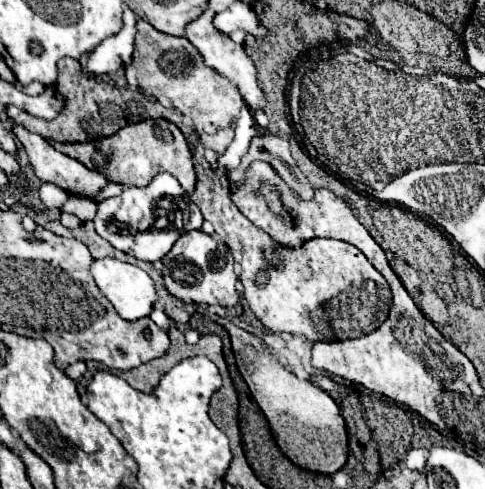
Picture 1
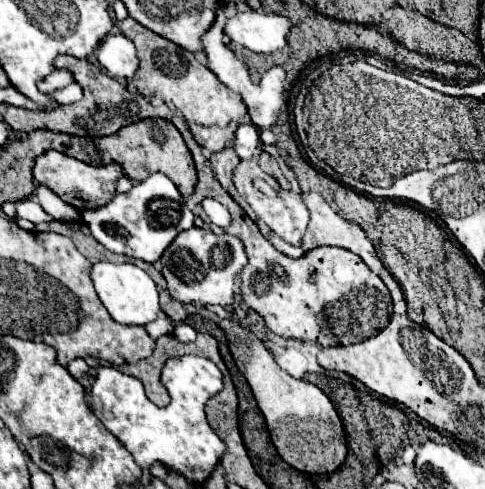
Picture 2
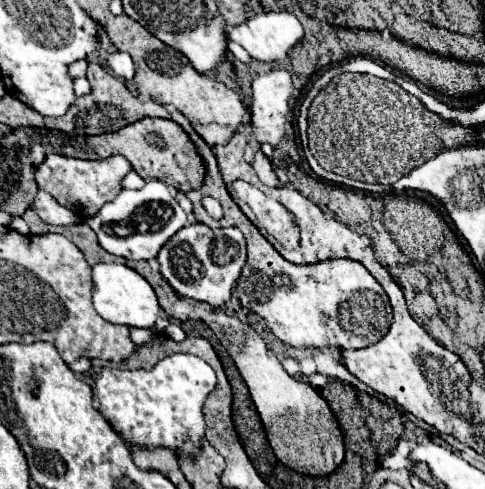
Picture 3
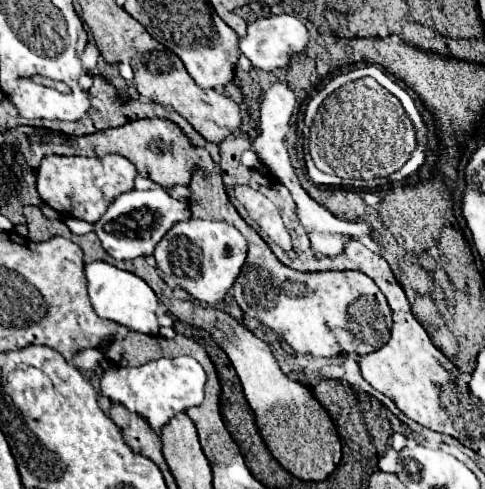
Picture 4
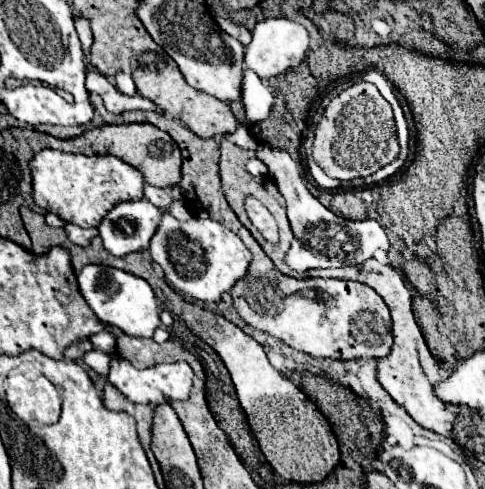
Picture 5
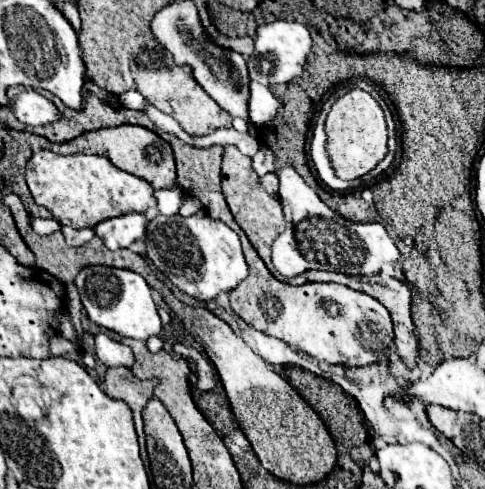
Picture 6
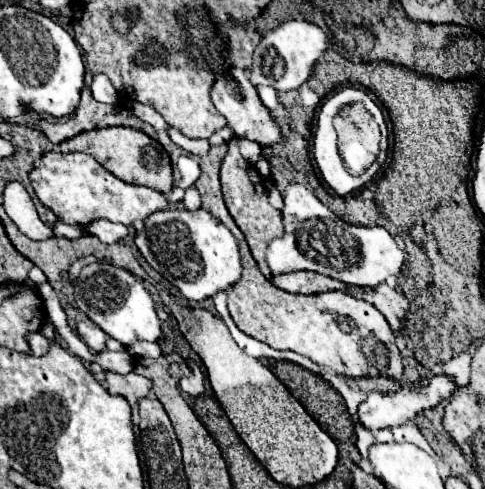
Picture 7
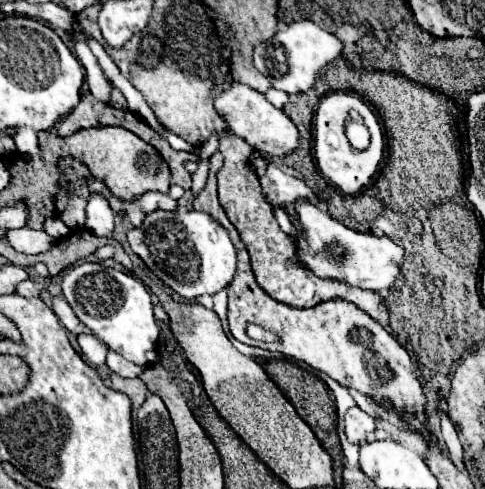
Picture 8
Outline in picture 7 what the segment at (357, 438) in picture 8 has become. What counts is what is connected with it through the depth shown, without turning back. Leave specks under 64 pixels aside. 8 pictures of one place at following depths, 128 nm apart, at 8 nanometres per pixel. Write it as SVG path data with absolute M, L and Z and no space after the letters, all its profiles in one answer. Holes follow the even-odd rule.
M438 374L438 376L426 378L422 384L414 384L412 388L400 388L396 394L372 392L372 394L368 394L366 402L362 402L362 404L358 406L358 422L360 422L362 426L366 426L368 430L380 430L380 428L400 426L400 424L408 422L410 418L414 418L414 414L422 412L424 408L432 408L432 406L450 402L450 398L452 398L452 394L456 392L456 388L458 388L458 386L456 386L448 376Z

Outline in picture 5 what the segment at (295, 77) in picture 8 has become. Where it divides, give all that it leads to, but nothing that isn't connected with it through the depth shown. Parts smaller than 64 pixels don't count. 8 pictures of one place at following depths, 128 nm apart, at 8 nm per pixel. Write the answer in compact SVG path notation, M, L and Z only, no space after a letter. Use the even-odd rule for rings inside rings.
M268 18L256 24L252 30L252 42L246 46L246 68L256 72L260 78L272 78L278 74L284 74L292 68L298 68L304 60L308 50L308 32L302 24L288 20L288 18Z

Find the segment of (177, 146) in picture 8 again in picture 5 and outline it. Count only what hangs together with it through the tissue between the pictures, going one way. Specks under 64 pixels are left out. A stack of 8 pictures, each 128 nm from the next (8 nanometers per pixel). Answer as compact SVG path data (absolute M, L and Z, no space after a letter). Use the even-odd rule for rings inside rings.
M118 72L118 74L116 74L116 88L118 88L122 94L126 94L126 96L134 96L134 94L136 94L134 82L132 82L130 76L124 74L124 72Z

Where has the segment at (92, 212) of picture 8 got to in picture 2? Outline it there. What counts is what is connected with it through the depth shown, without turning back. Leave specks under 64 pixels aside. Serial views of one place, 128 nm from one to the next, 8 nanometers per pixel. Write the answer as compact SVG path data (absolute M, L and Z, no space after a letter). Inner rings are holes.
M156 172L152 176L148 176L146 180L138 182L132 186L132 190L128 190L126 194L118 194L114 196L112 202L108 202L106 206L102 208L96 208L96 210L86 210L82 214L82 220L88 224L92 236L104 246L108 248L110 252L116 252L116 254L126 254L126 256L132 256L132 258L140 258L144 262L156 262L160 260L162 252L170 246L170 242L182 232L182 230L188 230L194 226L194 214L188 210L186 206L186 200L182 198L182 194L178 192L178 188L174 186L174 182Z

